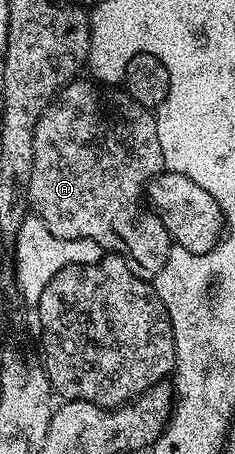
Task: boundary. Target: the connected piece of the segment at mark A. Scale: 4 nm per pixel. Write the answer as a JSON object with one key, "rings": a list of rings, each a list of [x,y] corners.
{"rings":[[[83,77],[75,78],[66,84],[60,92],[60,98],[56,105],[51,105],[40,117],[40,121],[36,125],[36,137],[34,144],[36,145],[36,161],[32,161],[32,181],[30,182],[30,206],[33,214],[42,219],[48,229],[56,237],[61,239],[91,239],[102,246],[103,252],[121,255],[123,259],[134,264],[143,272],[150,272],[151,275],[157,274],[162,270],[163,265],[168,261],[172,240],[168,229],[164,225],[164,221],[158,216],[158,212],[144,206],[144,196],[147,194],[150,182],[157,175],[162,174],[164,168],[162,165],[162,150],[160,149],[160,137],[156,133],[156,115],[153,110],[144,105],[140,105],[140,101],[136,101],[131,95],[127,95],[125,90],[118,89],[114,95],[114,103],[108,96],[102,95],[102,91],[94,83],[89,83]]]}

